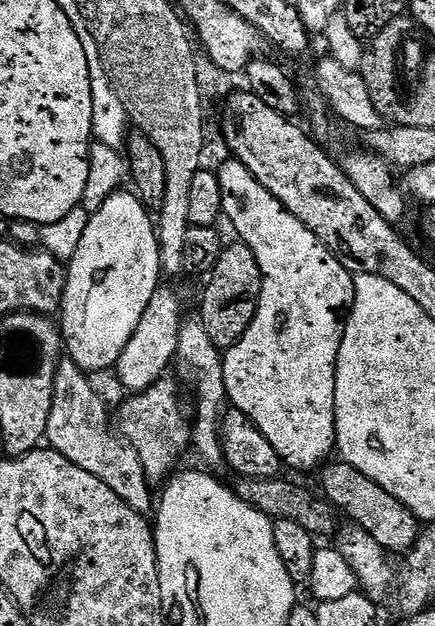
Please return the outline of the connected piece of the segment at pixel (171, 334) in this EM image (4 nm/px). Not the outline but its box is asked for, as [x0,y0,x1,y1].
[114,286,186,393]

